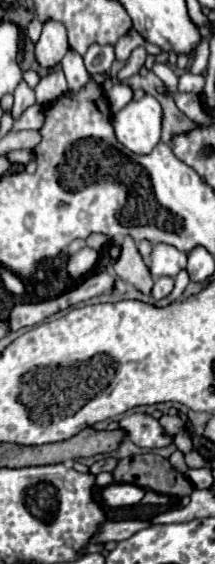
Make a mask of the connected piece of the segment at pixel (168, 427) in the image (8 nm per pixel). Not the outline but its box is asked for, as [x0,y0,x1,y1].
[160,415,184,435]

